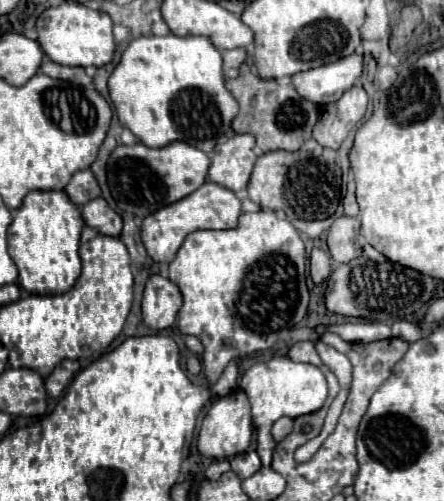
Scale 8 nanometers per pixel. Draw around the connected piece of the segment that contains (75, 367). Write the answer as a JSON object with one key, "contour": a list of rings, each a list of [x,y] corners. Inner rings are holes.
{"contour":[[[63,359],[55,369],[53,373],[45,379],[45,387],[49,391],[49,397],[57,399],[63,395],[65,387],[71,383],[71,379],[75,377],[75,373],[81,369],[79,361],[71,361],[71,359]]]}

